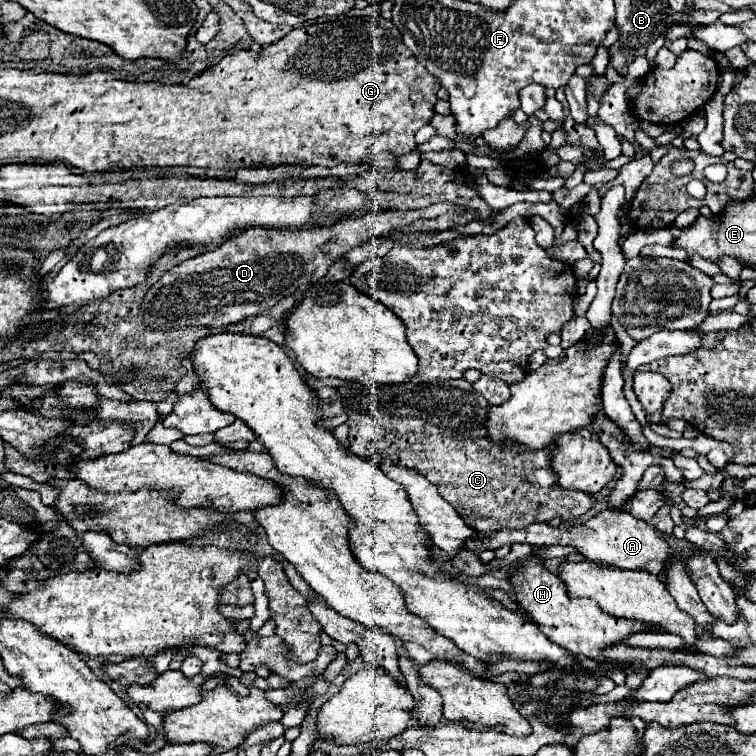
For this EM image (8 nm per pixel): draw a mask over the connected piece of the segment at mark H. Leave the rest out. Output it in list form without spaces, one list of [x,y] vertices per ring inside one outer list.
[[[529,559],[527,567],[519,569],[511,579],[519,605],[527,611],[527,615],[539,625],[539,629],[559,647],[571,651],[573,655],[585,655],[595,661],[609,661],[603,657],[603,649],[621,643],[633,633],[643,633],[647,627],[643,623],[631,623],[631,619],[615,619],[599,609],[599,605],[591,599],[571,599],[565,591],[563,581],[547,571],[543,565],[539,567],[537,559]]]

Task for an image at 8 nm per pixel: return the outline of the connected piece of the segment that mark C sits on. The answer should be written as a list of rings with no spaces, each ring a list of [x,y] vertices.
[[[465,379],[391,387],[353,383],[339,387],[339,393],[349,415],[351,451],[361,457],[379,455],[419,471],[477,533],[491,535],[503,527],[523,529],[533,523],[549,523],[555,517],[569,523],[595,505],[595,499],[583,491],[555,487],[547,449],[523,451],[511,443],[491,443],[483,431],[489,403]]]

